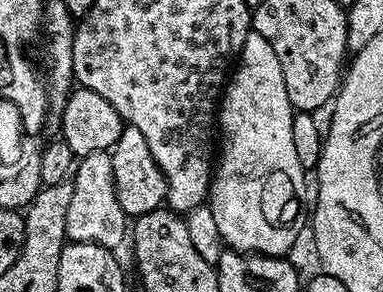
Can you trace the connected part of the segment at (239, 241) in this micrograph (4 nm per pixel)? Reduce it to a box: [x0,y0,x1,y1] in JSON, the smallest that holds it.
[208,31,307,259]

